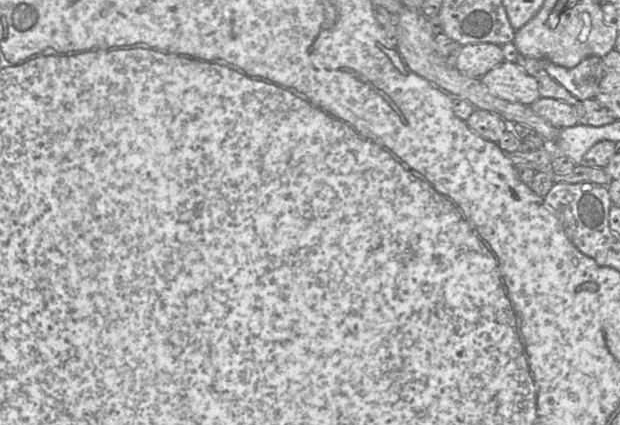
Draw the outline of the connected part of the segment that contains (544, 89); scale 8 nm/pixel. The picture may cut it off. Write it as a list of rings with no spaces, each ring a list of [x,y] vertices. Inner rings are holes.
[[[519,53],[516,64],[535,78],[541,98],[563,101],[571,106],[586,99],[595,99],[604,76],[603,61],[599,57],[589,57],[574,68],[565,68],[548,60],[525,57]]]

